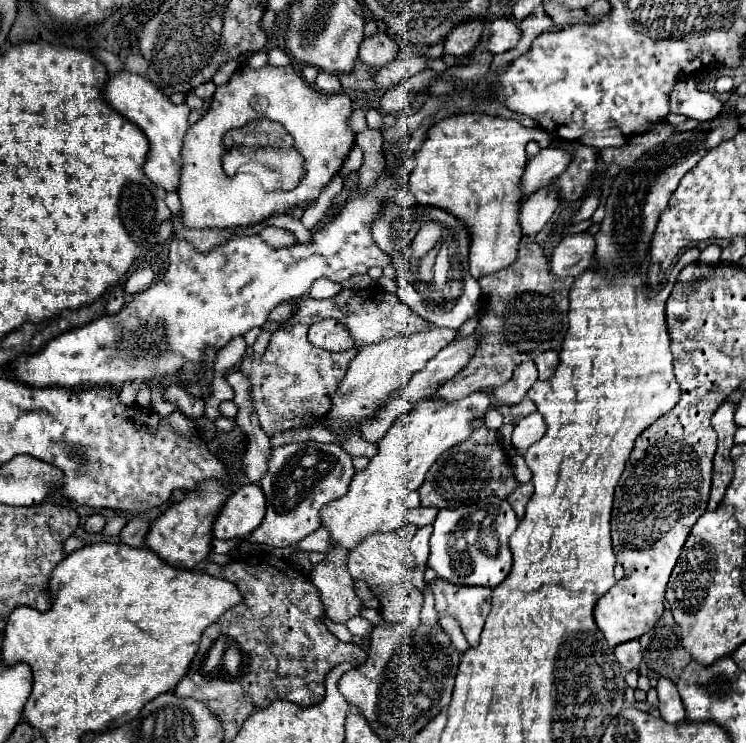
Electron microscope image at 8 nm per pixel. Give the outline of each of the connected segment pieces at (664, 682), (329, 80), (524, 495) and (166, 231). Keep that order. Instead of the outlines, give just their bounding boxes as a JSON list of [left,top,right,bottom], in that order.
[[657,678,685,722],[315,72,341,94],[507,482,533,520],[155,217,173,242]]

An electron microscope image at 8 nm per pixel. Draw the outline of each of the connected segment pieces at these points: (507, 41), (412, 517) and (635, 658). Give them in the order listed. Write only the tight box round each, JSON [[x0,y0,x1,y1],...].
[[487,16,521,54],[407,506,437,526],[613,640,641,670]]

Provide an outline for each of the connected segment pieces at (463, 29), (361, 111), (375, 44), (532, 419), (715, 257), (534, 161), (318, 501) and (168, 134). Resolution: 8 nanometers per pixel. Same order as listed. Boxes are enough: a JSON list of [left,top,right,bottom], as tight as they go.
[[443,20,483,58],[349,108,367,132],[359,32,399,72],[513,412,545,452],[699,244,721,264],[519,146,569,200],[251,442,353,548],[103,70,189,190]]

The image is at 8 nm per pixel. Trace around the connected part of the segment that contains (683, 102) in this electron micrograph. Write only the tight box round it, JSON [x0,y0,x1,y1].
[669,78,723,122]

